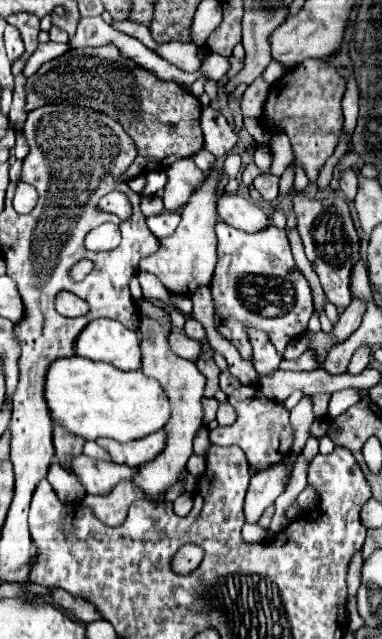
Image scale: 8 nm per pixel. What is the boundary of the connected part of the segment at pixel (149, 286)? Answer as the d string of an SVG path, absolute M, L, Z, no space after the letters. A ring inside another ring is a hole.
M138 272L136 276L138 276L138 280L140 280L140 286L142 286L142 292L144 292L145 299L159 300L169 307L179 311L170 300L170 293L163 284L160 284L158 278L152 278L148 272Z

